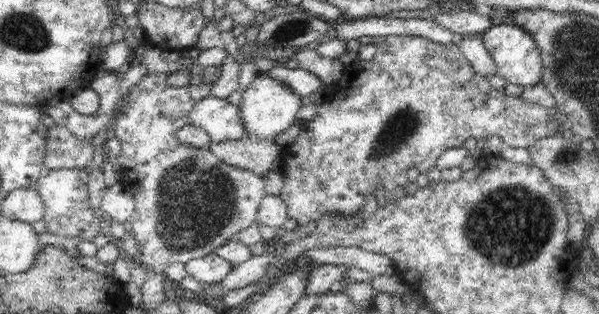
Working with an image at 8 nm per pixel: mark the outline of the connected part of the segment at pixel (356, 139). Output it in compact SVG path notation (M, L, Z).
M388 35L383 39L377 40L377 50L371 60L357 60L354 64L344 66L342 76L333 84L330 84L326 90L325 98L321 104L318 105L317 113L310 119L303 121L301 133L293 143L283 149L281 154L280 163L284 171L284 184L280 193L280 198L286 203L288 217L294 219L298 228L293 231L288 231L281 238L275 239L273 242L276 247L285 247L291 241L300 241L303 237L309 237L313 233L313 229L317 227L317 221L323 215L353 215L358 212L360 207L365 203L365 199L369 197L367 193L375 194L377 185L383 185L387 195L394 195L400 191L410 181L407 178L407 169L415 167L419 173L427 173L431 167L436 166L438 157L453 147L461 147L467 139L479 140L480 138L487 139L491 135L499 135L504 141L504 147L531 147L533 143L537 143L537 139L543 139L548 135L547 119L551 109L541 105L528 103L521 97L509 97L505 91L499 91L491 84L489 79L479 75L465 55L461 53L461 48L458 44L435 43L426 37L417 37L415 35Z

